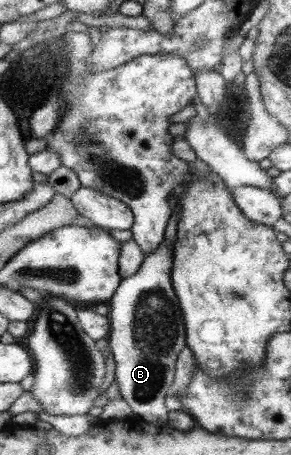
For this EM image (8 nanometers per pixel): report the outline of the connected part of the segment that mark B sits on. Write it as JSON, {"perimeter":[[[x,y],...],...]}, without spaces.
{"perimeter":[[[161,243],[154,251],[146,253],[135,275],[120,281],[113,297],[107,302],[110,330],[107,341],[115,360],[115,381],[122,398],[129,404],[134,416],[150,426],[167,426],[169,409],[165,406],[167,395],[174,395],[171,384],[175,378],[177,356],[186,345],[184,319],[177,294],[171,281],[173,246]]]}

